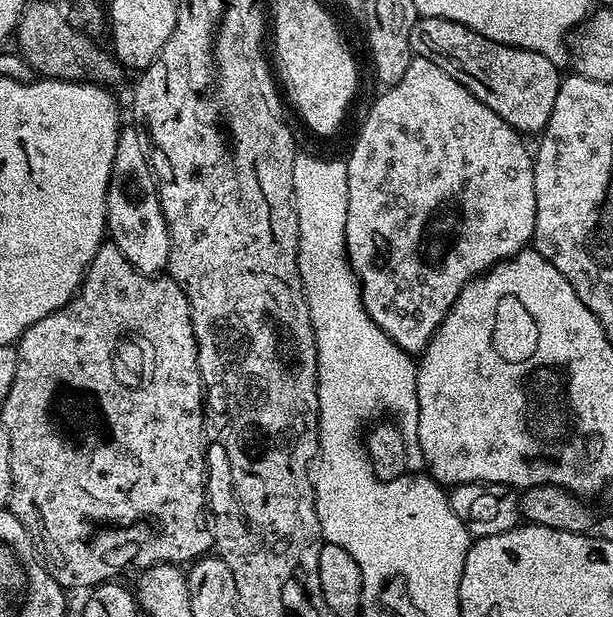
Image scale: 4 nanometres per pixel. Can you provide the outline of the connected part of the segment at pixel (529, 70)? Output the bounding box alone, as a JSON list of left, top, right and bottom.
[410,16,562,135]

